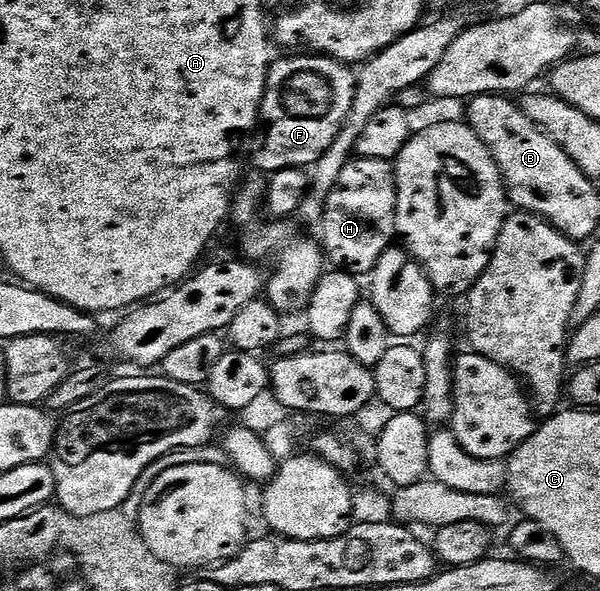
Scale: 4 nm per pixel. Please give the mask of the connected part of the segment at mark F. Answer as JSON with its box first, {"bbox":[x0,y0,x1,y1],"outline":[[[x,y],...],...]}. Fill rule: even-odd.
{"bbox":[252,54,356,176],"outline":[[[296,54],[293,56],[282,56],[279,60],[271,61],[270,70],[266,73],[266,91],[262,97],[262,106],[258,109],[258,129],[252,135],[252,166],[258,170],[263,170],[266,176],[280,172],[281,170],[296,170],[299,168],[313,167],[316,160],[320,160],[320,156],[324,156],[324,152],[328,152],[328,148],[332,144],[332,140],[336,140],[336,136],[342,131],[342,125],[345,124],[347,116],[350,115],[350,109],[354,103],[354,84],[356,74],[347,63],[338,62],[335,58],[328,58],[320,54]]]}

